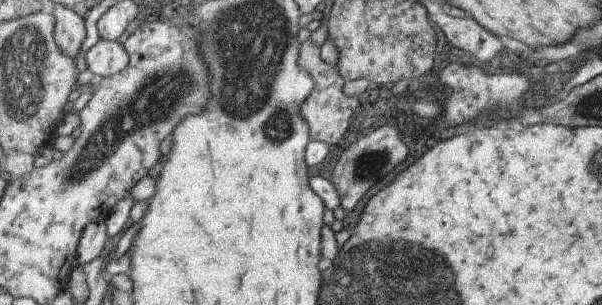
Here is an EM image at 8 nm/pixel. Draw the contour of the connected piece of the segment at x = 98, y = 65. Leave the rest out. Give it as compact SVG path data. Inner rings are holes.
M109 40L98 42L88 51L85 58L89 70L104 78L122 72L130 64L130 61L131 58L126 47Z

